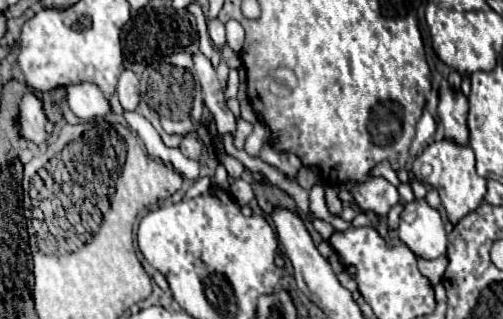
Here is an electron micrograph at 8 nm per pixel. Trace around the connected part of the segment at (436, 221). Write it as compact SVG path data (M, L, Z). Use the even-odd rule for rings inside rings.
M425 199L405 205L397 235L417 257L435 259L445 255L447 235L443 219L439 211L427 205Z

